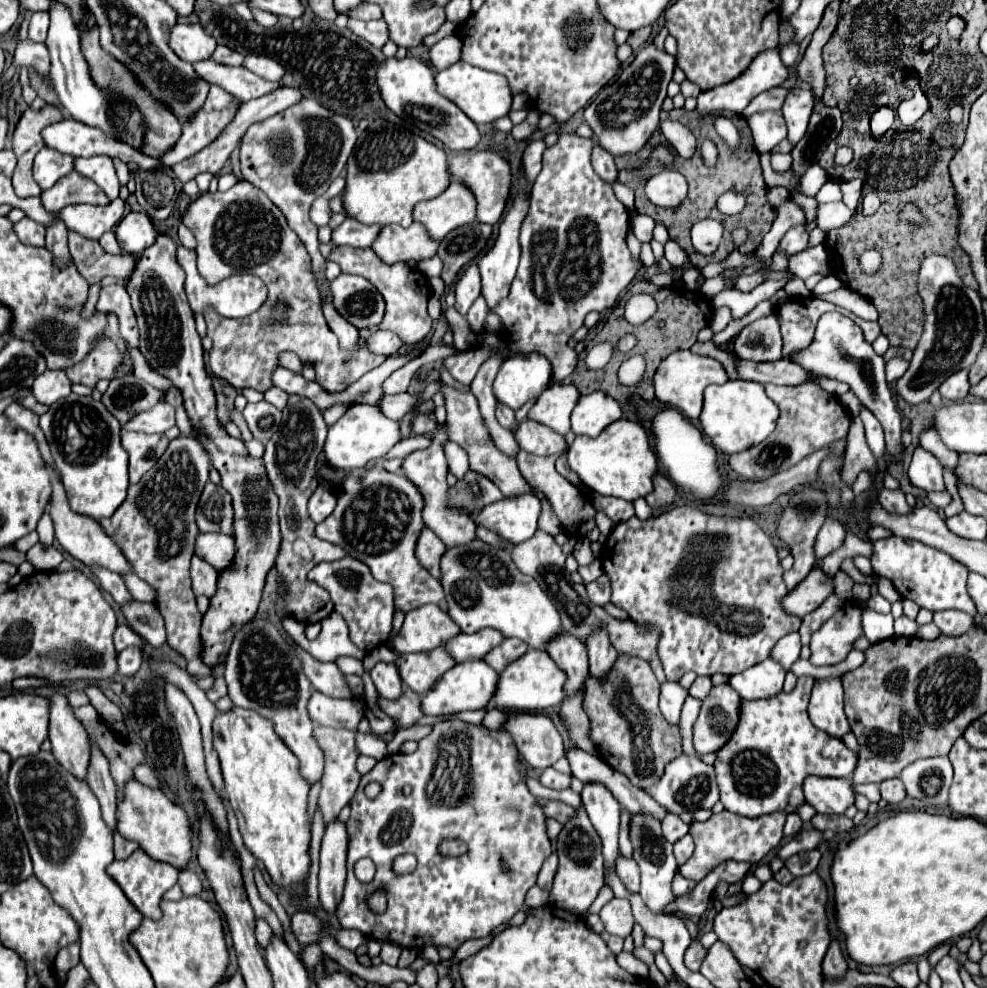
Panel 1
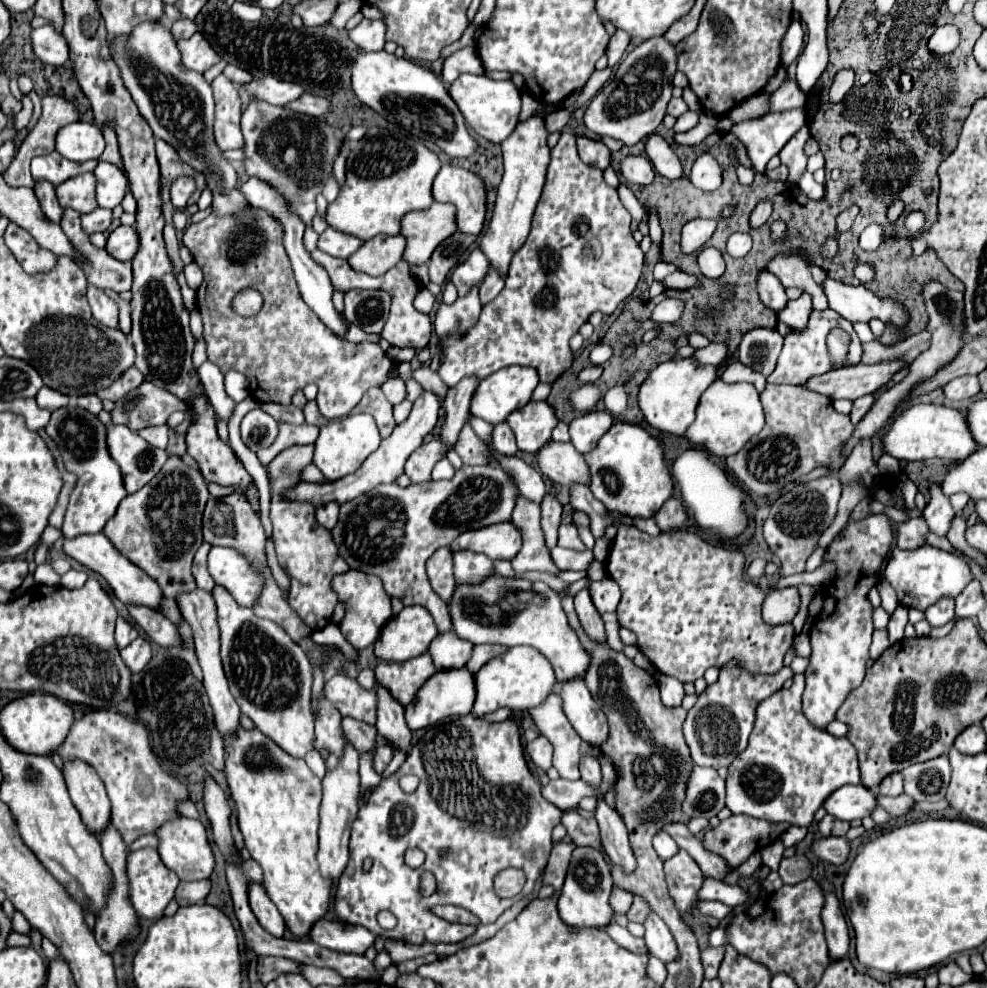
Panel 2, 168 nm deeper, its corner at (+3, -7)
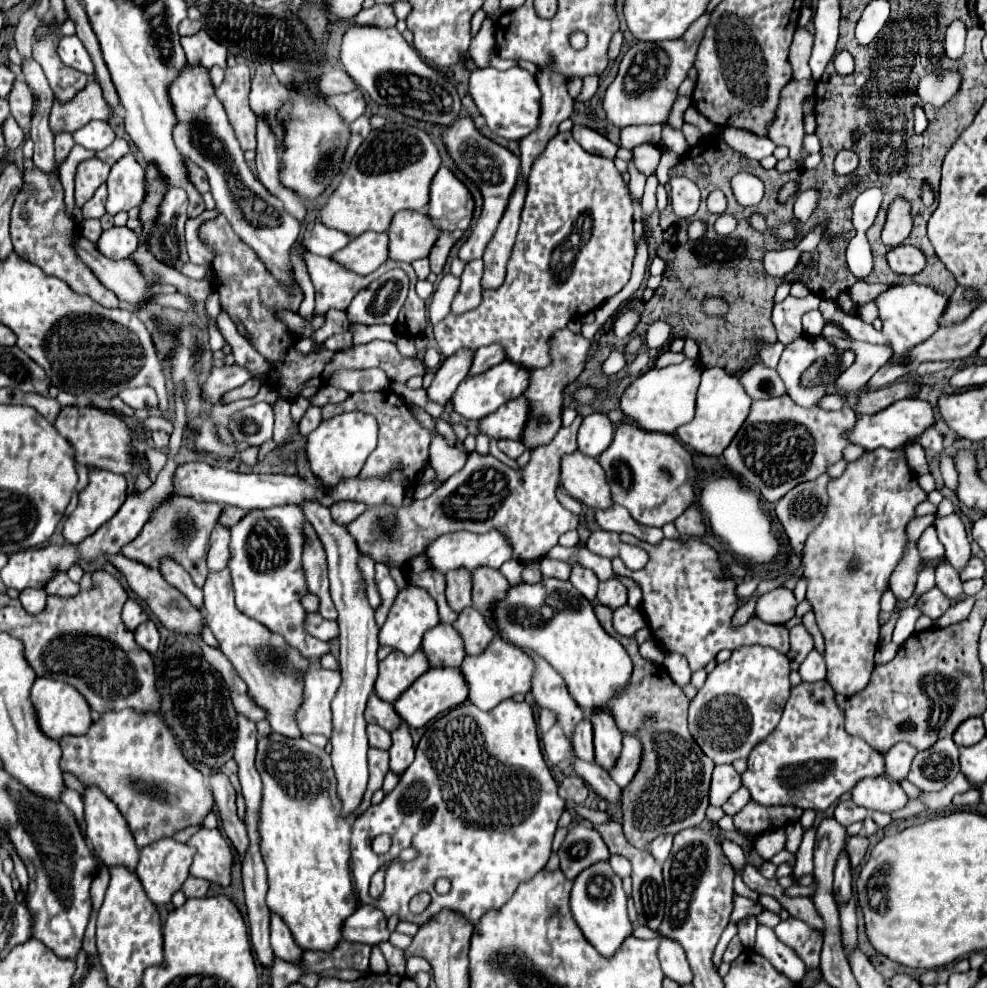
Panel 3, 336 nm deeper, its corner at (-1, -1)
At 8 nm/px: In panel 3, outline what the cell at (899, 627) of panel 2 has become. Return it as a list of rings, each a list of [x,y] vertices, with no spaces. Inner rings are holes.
[[[925,568],[925,570],[919,574],[919,578],[917,578],[917,584],[915,584],[915,592],[913,592],[913,596],[919,598],[921,594],[929,592],[933,586],[935,586],[935,572],[933,572],[931,568]]]

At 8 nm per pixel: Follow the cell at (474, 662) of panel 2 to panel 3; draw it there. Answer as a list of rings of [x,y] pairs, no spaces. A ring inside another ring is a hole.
[[[465,608],[459,614],[459,618],[455,620],[453,628],[461,634],[461,638],[465,642],[465,652],[469,656],[477,656],[477,654],[485,652],[485,648],[495,638],[495,632],[491,630],[491,626],[483,618],[483,614],[477,612],[475,608]]]

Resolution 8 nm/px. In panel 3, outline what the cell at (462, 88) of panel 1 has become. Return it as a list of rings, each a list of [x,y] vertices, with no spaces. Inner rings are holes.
[[[495,68],[475,70],[469,78],[469,96],[473,98],[481,116],[485,118],[487,128],[501,138],[519,140],[537,126],[541,92],[537,88],[535,78],[523,68],[511,68],[505,72]]]

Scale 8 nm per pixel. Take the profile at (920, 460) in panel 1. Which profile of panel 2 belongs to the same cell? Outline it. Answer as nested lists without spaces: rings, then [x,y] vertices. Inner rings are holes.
[[[931,486],[929,492],[931,492],[931,498],[929,498],[927,508],[923,510],[923,518],[933,534],[945,538],[951,528],[951,522],[955,518],[955,510],[951,508],[949,498],[943,496],[939,486]]]

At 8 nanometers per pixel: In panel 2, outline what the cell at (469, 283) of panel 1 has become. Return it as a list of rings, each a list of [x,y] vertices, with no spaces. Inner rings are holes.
[[[477,246],[465,262],[461,262],[457,268],[453,268],[451,272],[451,282],[457,286],[459,290],[459,296],[465,296],[467,290],[473,286],[473,284],[479,284],[483,282],[485,274],[489,270],[489,260],[485,258],[485,254],[481,254],[481,248]]]

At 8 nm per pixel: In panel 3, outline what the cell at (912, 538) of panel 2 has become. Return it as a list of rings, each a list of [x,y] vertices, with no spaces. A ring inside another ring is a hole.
[[[929,526],[921,538],[917,540],[917,550],[921,554],[921,558],[925,560],[933,560],[937,556],[943,556],[943,544],[937,540],[937,534],[935,534],[935,528]]]

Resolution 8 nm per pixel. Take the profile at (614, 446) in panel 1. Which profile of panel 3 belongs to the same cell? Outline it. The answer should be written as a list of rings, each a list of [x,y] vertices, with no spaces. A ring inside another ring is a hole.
[[[623,422],[617,428],[611,446],[597,460],[607,474],[613,502],[625,506],[629,510],[629,514],[645,526],[661,528],[661,526],[673,522],[681,512],[685,512],[687,506],[693,504],[695,494],[693,494],[693,484],[689,482],[689,470],[693,468],[693,460],[691,460],[691,454],[675,440],[675,436],[661,434],[661,432],[649,432],[649,430],[639,428],[633,422]]]

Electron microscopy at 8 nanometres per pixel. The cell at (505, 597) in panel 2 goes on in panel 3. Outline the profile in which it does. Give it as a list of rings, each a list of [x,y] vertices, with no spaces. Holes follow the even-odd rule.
[[[543,578],[543,584],[519,582],[507,590],[503,600],[493,604],[491,612],[497,636],[545,658],[563,676],[571,696],[581,708],[595,710],[607,706],[613,694],[629,682],[631,660],[625,648],[601,628],[593,616],[593,604],[589,604],[571,582],[555,578]]]

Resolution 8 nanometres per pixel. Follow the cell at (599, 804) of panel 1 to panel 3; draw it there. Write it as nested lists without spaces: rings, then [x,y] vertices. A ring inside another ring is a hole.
[[[587,718],[577,726],[577,732],[573,734],[573,748],[575,748],[575,752],[577,752],[577,756],[581,760],[585,760],[585,762],[593,762],[595,760],[593,728],[591,728]]]

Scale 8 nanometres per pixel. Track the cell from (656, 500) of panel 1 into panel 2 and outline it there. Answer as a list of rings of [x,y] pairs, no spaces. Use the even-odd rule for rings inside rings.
[[[671,498],[665,502],[665,506],[655,514],[655,522],[663,532],[681,530],[687,524],[687,510],[681,504],[681,500]]]

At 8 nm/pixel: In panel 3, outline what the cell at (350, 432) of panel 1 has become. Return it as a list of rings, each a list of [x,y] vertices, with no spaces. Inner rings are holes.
[[[343,412],[329,420],[323,420],[307,436],[307,458],[311,472],[323,480],[325,486],[335,486],[341,478],[357,476],[367,456],[377,446],[377,420],[365,412]]]

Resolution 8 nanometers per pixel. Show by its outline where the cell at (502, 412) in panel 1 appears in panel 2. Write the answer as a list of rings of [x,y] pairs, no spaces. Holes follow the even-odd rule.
[[[505,422],[497,424],[493,430],[493,448],[503,456],[515,456],[519,452],[513,432],[509,430],[509,426]]]

